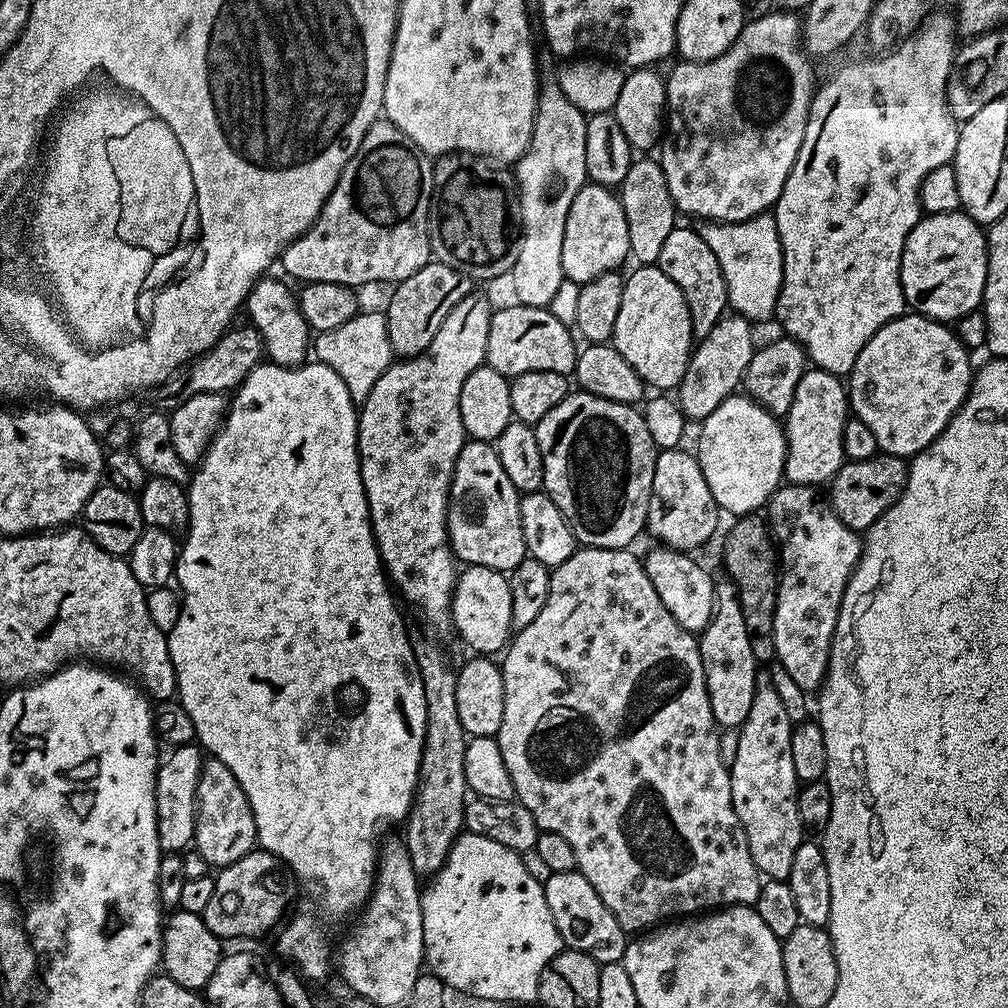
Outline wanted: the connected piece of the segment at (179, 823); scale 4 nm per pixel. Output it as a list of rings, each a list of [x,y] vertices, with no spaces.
[[[199,743],[178,744],[168,757],[159,761],[156,770],[156,813],[161,849],[168,854],[180,854],[196,838],[196,791],[198,778],[204,769],[205,753]]]

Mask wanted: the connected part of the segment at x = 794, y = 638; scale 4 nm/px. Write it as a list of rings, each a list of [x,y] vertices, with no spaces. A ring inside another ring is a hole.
[[[785,483],[777,488],[776,493],[772,495],[772,499],[766,505],[766,523],[770,529],[770,535],[778,549],[778,583],[776,585],[776,613],[774,614],[774,646],[776,654],[775,663],[782,665],[790,673],[790,678],[794,678],[794,683],[802,686],[802,690],[812,694],[819,689],[824,683],[824,675],[828,673],[828,659],[832,653],[832,639],[834,638],[834,630],[838,622],[838,614],[840,613],[840,603],[844,597],[844,591],[848,585],[848,580],[852,576],[852,571],[856,568],[856,563],[860,561],[860,549],[862,547],[861,533],[850,530],[843,522],[842,518],[838,518],[838,514],[834,514],[831,504],[823,495],[820,496],[815,487],[807,484],[790,484]]]

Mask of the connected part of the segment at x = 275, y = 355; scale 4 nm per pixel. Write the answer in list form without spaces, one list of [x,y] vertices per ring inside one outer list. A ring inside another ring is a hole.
[[[262,278],[250,290],[246,301],[246,313],[251,327],[257,328],[264,339],[264,350],[267,359],[273,364],[281,364],[287,368],[298,368],[310,356],[310,329],[306,318],[302,318],[300,301],[295,291],[291,292],[285,281]]]

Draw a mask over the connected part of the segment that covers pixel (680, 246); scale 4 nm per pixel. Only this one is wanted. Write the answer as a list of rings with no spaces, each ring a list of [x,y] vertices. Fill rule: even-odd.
[[[678,226],[670,230],[665,244],[662,245],[658,267],[666,274],[666,278],[670,278],[670,282],[674,282],[674,286],[678,286],[678,290],[682,290],[682,298],[686,298],[686,306],[690,306],[693,337],[697,341],[706,338],[706,334],[714,330],[714,326],[729,307],[722,266],[718,266],[718,258],[714,258],[714,250],[706,246],[706,242],[695,227],[692,229]]]

